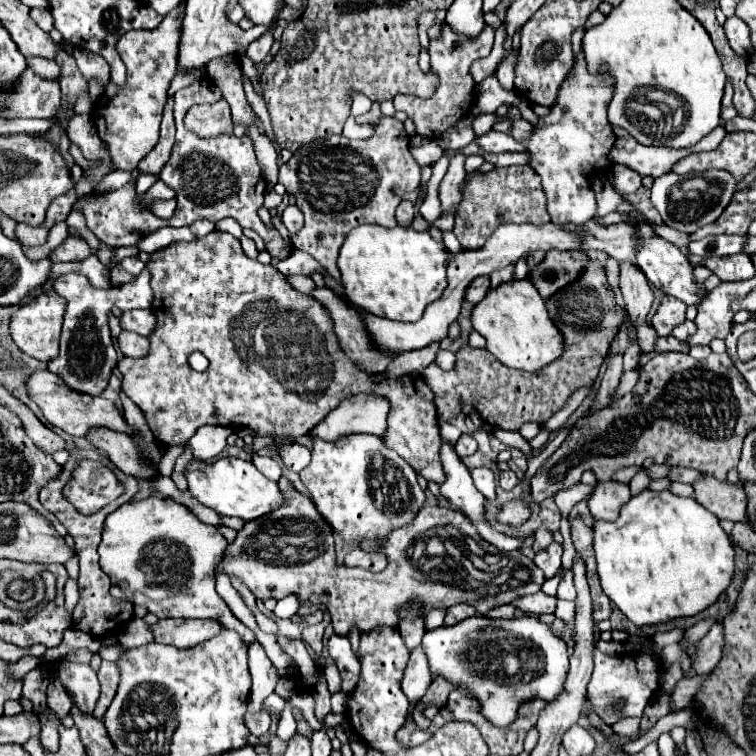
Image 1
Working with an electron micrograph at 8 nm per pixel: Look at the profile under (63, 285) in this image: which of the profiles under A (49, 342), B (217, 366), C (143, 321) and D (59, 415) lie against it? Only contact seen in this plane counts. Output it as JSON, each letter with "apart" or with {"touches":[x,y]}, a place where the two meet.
{"A":{"touches":[62,324]},"B":{"touches":[150,285]},"C":{"touches":[135,308]},"D":{"touches":[68,385]}}

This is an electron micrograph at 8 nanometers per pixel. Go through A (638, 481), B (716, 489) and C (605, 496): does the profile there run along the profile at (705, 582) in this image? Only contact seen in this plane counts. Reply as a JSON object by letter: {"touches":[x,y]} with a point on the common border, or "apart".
{"A":{"touches":[639,492]},"B":{"touches":[707,509]},"C":{"touches":[617,514]}}

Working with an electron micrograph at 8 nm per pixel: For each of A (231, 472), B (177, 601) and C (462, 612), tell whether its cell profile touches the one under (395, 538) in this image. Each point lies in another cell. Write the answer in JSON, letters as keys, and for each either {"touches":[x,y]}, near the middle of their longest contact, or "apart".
{"A":{"touches":[272,509]},"B":{"touches":[218,559]},"C":{"touches":[466,604]}}

